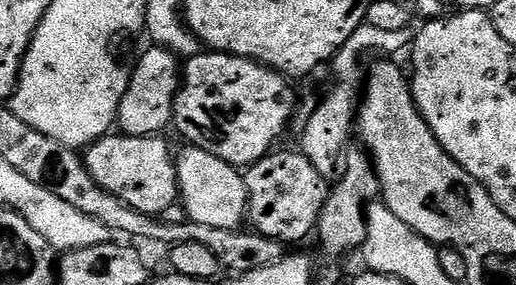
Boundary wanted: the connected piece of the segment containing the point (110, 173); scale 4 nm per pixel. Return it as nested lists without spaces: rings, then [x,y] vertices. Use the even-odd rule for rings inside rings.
[[[106,135],[94,141],[84,150],[83,160],[91,179],[99,187],[106,190],[113,197],[117,197],[125,205],[137,212],[161,215],[165,208],[171,207],[178,200],[177,191],[177,166],[175,164],[174,150],[169,150],[169,145],[164,136],[156,137],[127,137],[124,135]]]

